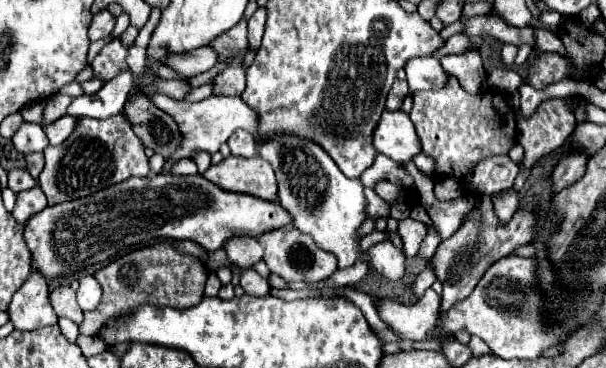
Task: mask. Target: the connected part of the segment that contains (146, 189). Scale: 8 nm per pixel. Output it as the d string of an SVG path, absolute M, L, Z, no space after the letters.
M155 174L147 178L129 178L121 184L85 196L81 200L63 202L57 206L47 206L45 212L35 214L25 224L25 240L33 254L33 268L37 268L45 278L55 278L59 274L79 272L85 266L107 262L119 254L119 244L133 246L151 242L155 238L169 240L193 240L205 250L213 252L225 246L233 236L251 236L259 238L265 232L293 224L289 212L281 208L279 202L257 200L257 196L245 196L239 192L225 192L217 184L205 180L201 174L195 176L173 176L173 174Z

